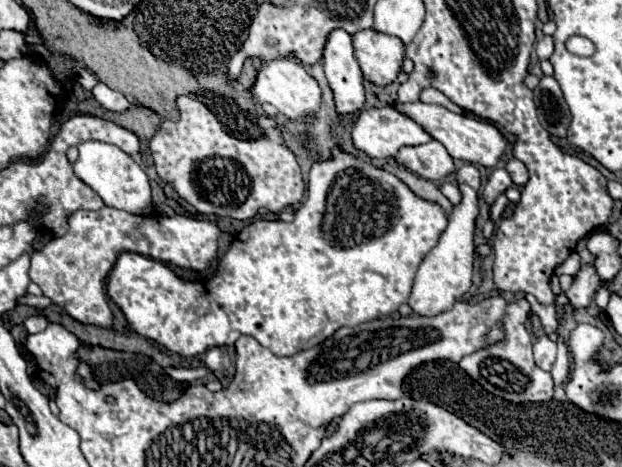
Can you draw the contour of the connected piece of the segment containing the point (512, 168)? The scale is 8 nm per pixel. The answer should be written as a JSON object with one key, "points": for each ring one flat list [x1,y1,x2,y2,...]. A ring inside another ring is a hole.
{"points":[[517,158,507,160,505,162,505,170,513,178,513,184,517,184,517,186,525,186,527,184,529,176,527,176,527,168,525,168,525,164,521,160,517,160]]}

